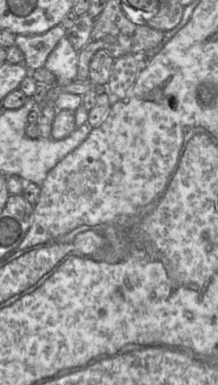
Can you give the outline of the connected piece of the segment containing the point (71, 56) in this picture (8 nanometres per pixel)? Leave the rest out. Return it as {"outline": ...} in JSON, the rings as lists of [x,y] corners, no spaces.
{"outline":[[[64,36],[49,55],[44,67],[56,76],[58,85],[66,85],[77,79],[78,54]]]}

